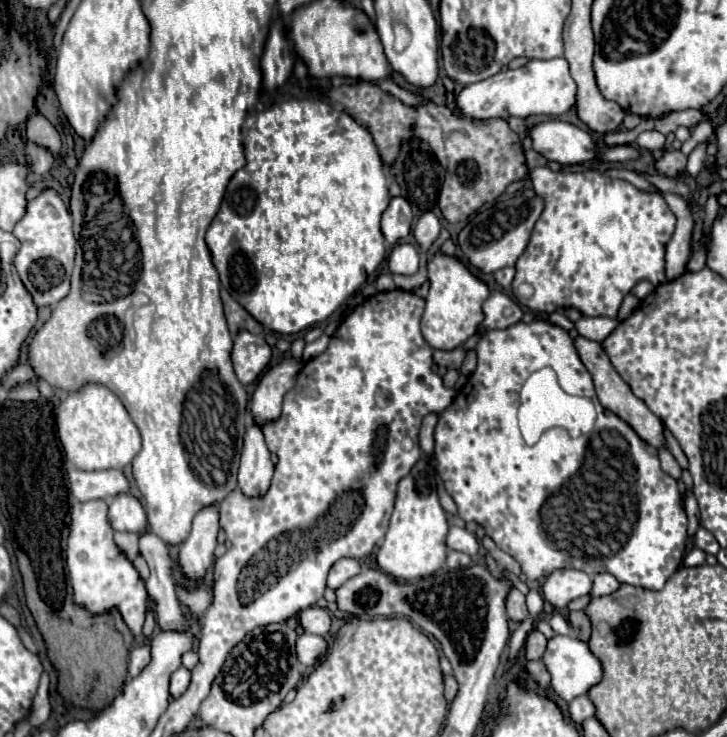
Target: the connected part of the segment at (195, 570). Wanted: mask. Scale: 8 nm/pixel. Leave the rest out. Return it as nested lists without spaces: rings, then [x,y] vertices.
[[[219,503],[203,507],[195,519],[189,537],[179,547],[179,565],[189,579],[201,579],[213,563],[213,551],[219,533]]]

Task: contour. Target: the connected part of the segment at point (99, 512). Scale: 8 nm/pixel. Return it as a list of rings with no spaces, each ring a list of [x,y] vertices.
[[[85,501],[71,507],[71,535],[67,543],[67,565],[75,591],[75,603],[85,605],[91,613],[101,613],[117,607],[135,637],[141,635],[145,621],[145,583],[133,563],[119,551],[113,541],[113,529],[107,523],[107,503]]]

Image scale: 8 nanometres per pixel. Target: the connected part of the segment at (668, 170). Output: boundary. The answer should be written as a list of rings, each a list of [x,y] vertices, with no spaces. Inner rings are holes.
[[[669,149],[665,151],[665,155],[657,161],[657,171],[667,175],[667,177],[675,177],[677,173],[683,173],[687,165],[687,157],[681,151]]]

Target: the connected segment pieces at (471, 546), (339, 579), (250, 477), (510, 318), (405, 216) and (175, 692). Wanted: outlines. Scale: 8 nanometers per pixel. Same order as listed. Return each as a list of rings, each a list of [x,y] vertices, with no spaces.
[[[453,525],[449,529],[449,533],[447,533],[447,547],[455,549],[455,551],[463,551],[463,553],[467,553],[467,555],[473,557],[479,551],[479,541],[467,529],[461,529],[461,527]]]
[[[339,559],[333,567],[331,567],[331,571],[329,571],[329,577],[327,577],[327,587],[329,589],[337,589],[337,587],[341,587],[341,583],[345,583],[345,581],[349,581],[353,575],[357,575],[359,573],[359,563],[357,563],[357,559]]]
[[[249,427],[245,433],[245,445],[243,445],[243,453],[241,453],[239,489],[247,497],[265,495],[265,491],[269,491],[273,471],[275,471],[275,467],[269,459],[269,449],[263,441],[261,429]]]
[[[495,291],[483,303],[483,315],[485,317],[483,317],[483,321],[481,321],[479,329],[477,329],[479,333],[487,333],[487,331],[493,331],[493,329],[507,329],[507,327],[521,321],[523,311],[505,293]]]
[[[393,197],[381,217],[381,231],[387,243],[397,245],[401,239],[405,239],[411,231],[411,221],[413,221],[413,213],[409,203],[403,197]]]
[[[179,667],[173,675],[171,675],[171,697],[179,697],[187,691],[191,683],[191,671],[187,667]]]

